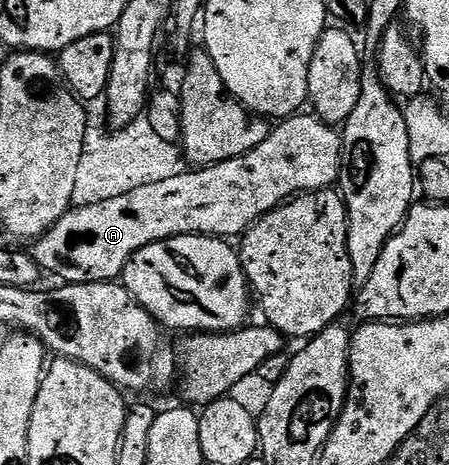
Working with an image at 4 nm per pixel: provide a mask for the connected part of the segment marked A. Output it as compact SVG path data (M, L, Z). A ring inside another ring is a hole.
M298 112L270 129L267 140L251 152L214 166L193 168L171 180L145 184L126 195L102 203L74 205L43 237L32 243L33 259L46 275L54 274L62 283L115 282L124 275L125 265L147 244L184 234L208 234L214 238L236 239L267 212L283 206L299 194L330 189L338 181L343 155L341 135L334 127L309 112Z

